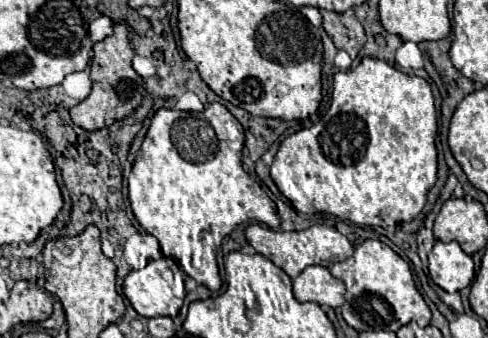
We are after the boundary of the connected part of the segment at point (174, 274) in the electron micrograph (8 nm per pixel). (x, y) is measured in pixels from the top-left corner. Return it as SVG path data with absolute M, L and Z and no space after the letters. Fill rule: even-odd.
M171 258L153 260L141 270L131 270L123 282L123 294L131 302L131 306L137 310L139 316L153 318L153 316L169 316L175 318L177 312L183 306L185 288L183 288L183 272ZM167 274L167 276L165 276Z

